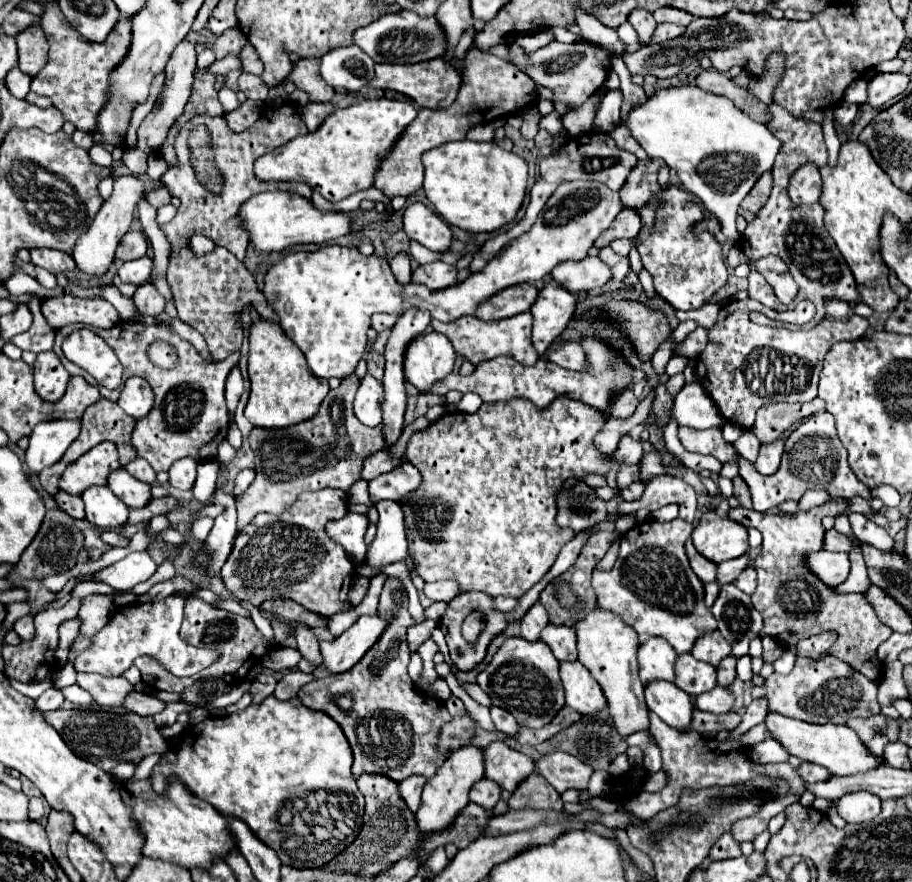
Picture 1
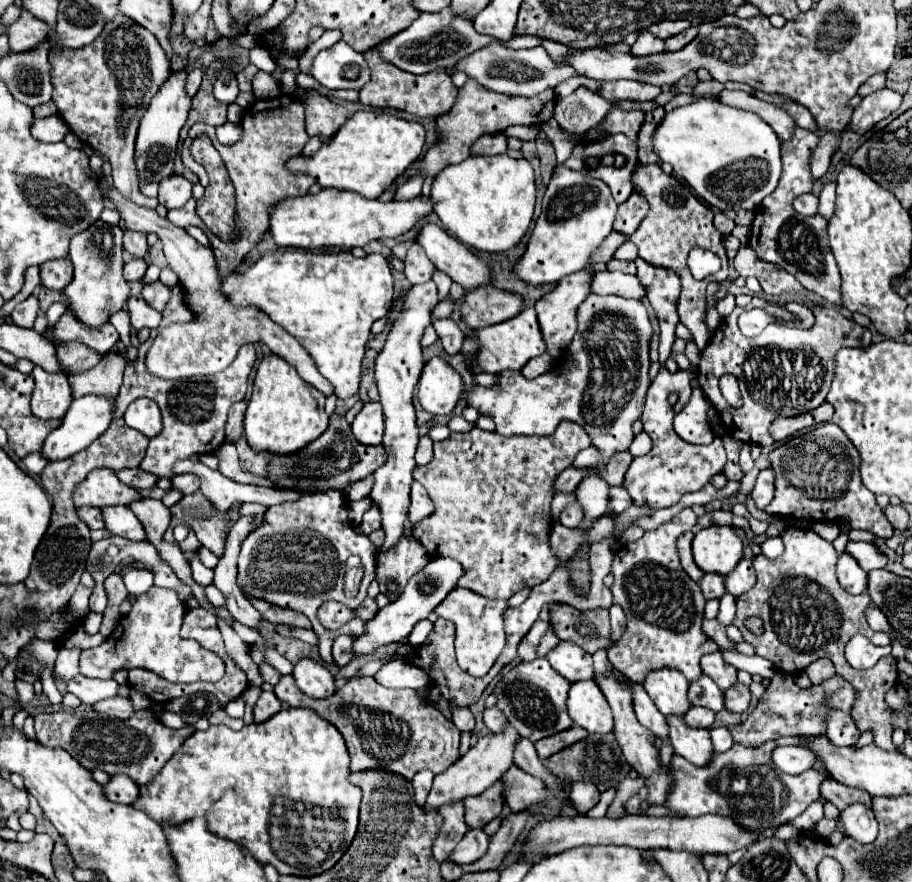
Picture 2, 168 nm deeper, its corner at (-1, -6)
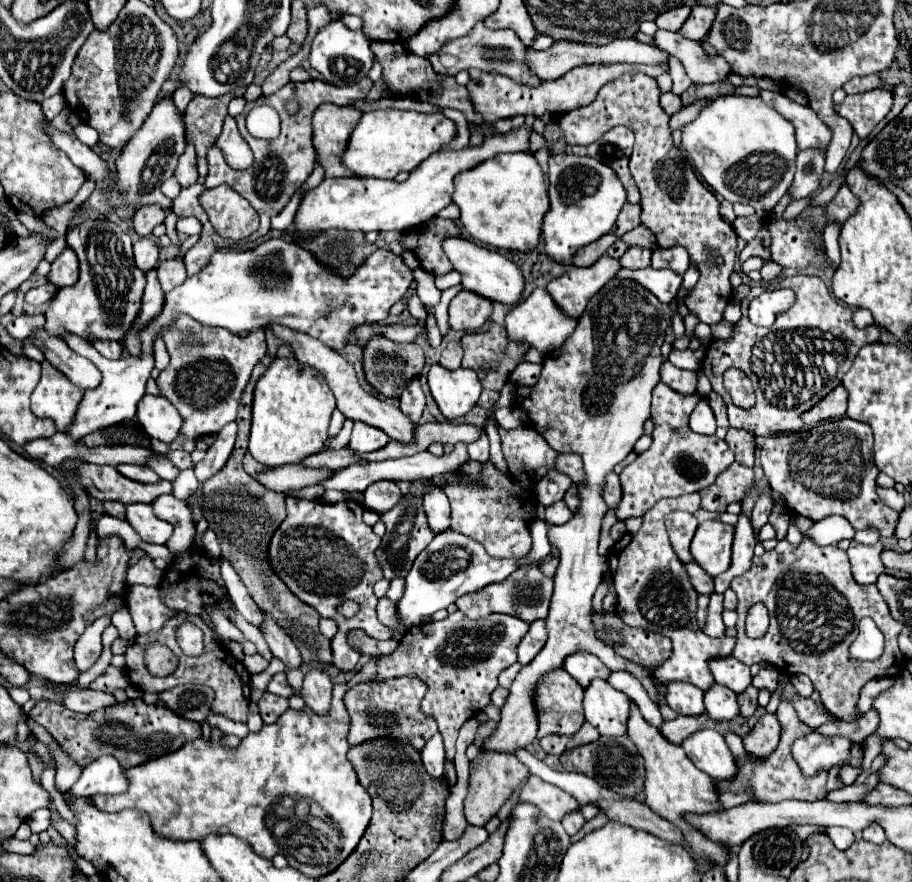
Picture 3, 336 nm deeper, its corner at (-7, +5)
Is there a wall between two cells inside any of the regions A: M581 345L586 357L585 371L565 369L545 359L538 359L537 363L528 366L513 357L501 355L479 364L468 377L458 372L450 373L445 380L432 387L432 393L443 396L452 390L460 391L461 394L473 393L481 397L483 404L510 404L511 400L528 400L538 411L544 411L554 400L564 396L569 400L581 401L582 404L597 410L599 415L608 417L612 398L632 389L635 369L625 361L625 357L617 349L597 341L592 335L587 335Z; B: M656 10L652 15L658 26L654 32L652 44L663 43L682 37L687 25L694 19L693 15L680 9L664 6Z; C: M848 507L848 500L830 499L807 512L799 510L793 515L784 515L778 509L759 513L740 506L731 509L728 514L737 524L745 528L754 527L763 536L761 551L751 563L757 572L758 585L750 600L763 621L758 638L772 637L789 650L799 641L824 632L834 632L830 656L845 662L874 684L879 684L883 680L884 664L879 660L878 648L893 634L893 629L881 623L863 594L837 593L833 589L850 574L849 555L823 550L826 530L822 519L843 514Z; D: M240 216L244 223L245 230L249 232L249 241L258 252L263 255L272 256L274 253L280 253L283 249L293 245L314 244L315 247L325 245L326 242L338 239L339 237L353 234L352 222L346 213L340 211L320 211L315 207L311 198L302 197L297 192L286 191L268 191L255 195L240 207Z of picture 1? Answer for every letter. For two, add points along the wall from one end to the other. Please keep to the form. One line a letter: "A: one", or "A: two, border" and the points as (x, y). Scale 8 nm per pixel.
A: one
B: two, border (658, 24), (670, 22), (682, 25), (685, 28)
C: two, border (822, 550), (811, 552), (807, 556), (807, 566), (832, 588)
D: one

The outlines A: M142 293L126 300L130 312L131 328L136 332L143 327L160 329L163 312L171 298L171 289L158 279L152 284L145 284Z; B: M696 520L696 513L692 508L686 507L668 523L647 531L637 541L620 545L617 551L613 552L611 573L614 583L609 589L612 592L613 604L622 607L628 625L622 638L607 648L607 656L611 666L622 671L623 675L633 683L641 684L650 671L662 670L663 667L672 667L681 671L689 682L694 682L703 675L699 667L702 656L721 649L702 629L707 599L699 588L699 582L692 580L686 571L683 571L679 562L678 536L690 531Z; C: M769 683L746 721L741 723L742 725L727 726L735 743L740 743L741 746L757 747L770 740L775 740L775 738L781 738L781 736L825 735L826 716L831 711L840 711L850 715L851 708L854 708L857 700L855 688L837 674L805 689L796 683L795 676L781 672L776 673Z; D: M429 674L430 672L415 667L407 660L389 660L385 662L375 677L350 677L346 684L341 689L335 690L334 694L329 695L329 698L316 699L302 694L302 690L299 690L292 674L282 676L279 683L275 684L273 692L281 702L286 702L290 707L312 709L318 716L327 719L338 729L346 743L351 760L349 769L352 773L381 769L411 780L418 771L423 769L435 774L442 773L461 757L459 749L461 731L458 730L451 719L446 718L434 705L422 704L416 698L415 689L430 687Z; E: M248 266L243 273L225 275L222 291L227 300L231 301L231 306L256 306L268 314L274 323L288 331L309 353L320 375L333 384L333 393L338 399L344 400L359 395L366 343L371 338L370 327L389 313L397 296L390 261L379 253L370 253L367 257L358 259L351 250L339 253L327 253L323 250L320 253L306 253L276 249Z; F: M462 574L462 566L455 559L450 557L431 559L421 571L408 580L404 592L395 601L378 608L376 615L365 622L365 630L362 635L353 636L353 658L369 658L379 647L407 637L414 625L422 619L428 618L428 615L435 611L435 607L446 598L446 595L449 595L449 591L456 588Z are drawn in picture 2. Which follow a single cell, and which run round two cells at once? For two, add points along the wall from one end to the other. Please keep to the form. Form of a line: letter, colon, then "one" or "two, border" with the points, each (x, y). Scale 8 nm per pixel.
A: two, border (141, 294), (152, 307), (162, 312)
B: one
C: one
D: two, border (375, 677), (386, 687), (408, 687), (414, 689)
E: one
F: one

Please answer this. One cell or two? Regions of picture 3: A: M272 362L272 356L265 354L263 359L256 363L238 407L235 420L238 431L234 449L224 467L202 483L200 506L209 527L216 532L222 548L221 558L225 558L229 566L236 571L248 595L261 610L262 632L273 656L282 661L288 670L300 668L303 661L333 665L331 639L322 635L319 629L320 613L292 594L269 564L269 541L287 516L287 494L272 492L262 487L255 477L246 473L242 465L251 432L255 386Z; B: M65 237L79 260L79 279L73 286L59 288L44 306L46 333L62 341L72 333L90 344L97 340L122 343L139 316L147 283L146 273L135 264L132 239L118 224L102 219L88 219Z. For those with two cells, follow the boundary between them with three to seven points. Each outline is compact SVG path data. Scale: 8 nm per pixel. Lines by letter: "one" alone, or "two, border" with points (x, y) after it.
A: two, border (262, 613), (266, 612), (287, 634), (297, 648), (302, 661)
B: one

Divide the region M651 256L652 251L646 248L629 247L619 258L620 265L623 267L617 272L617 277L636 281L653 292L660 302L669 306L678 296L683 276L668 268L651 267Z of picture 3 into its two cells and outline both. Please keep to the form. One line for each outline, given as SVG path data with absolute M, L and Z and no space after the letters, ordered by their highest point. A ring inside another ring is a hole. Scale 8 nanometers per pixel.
M631 246L619 258L620 265L629 270L641 270L651 267L652 251L641 246Z
M622 267L617 272L617 277L636 281L653 292L654 296L667 306L677 298L683 281L683 276L674 270L656 267L641 268L641 270L629 270Z

